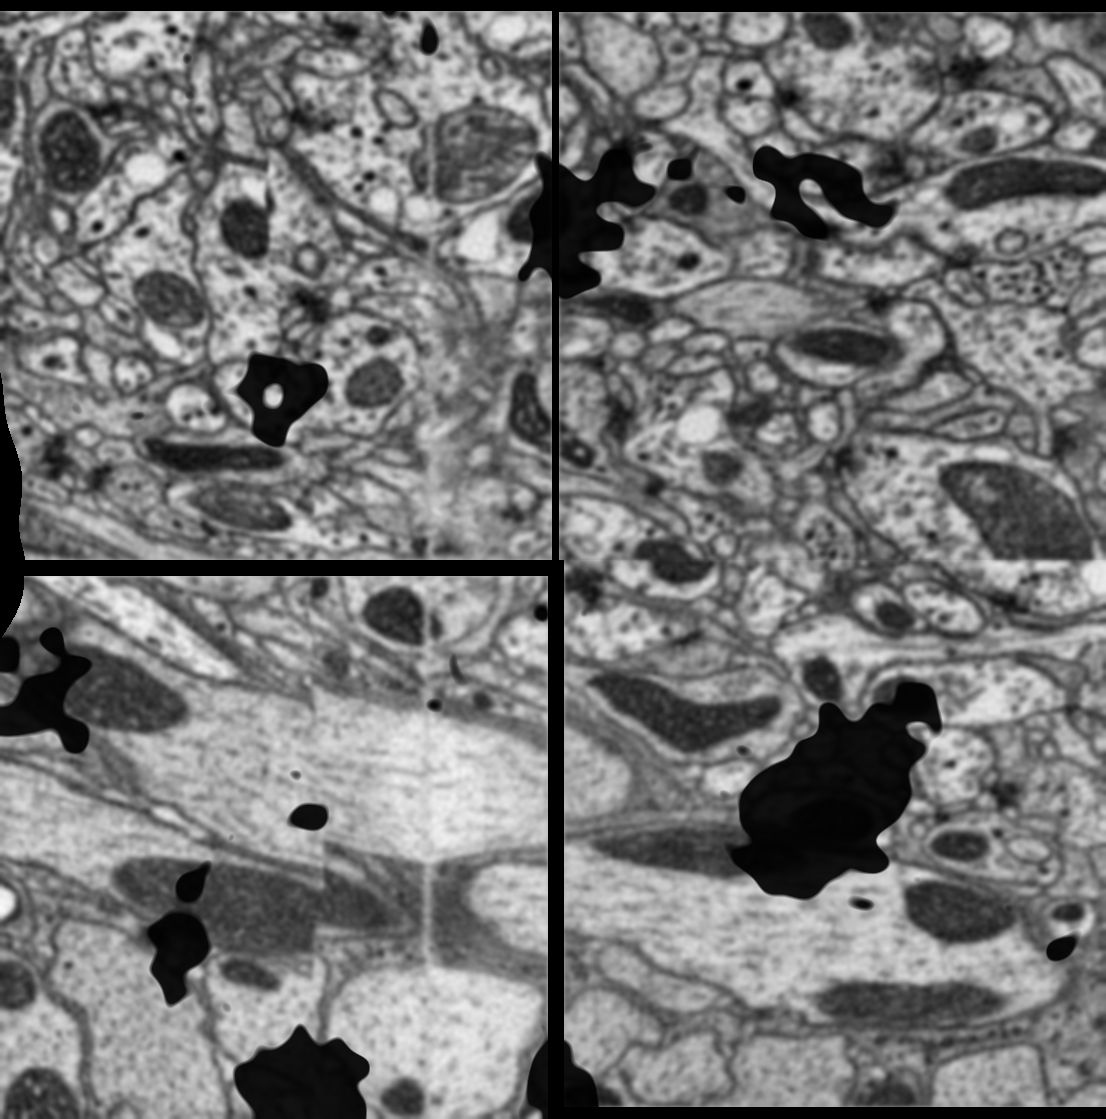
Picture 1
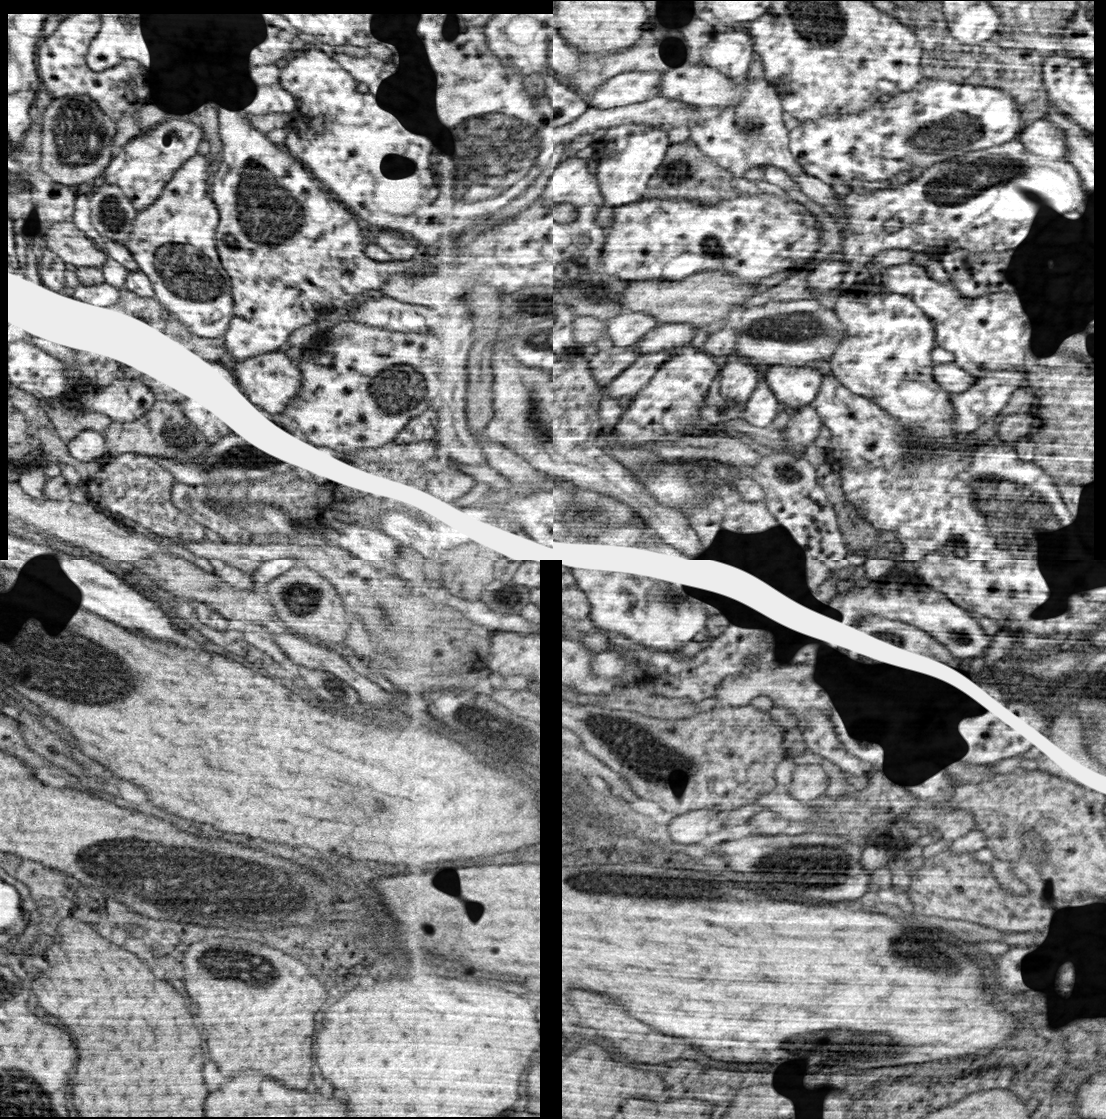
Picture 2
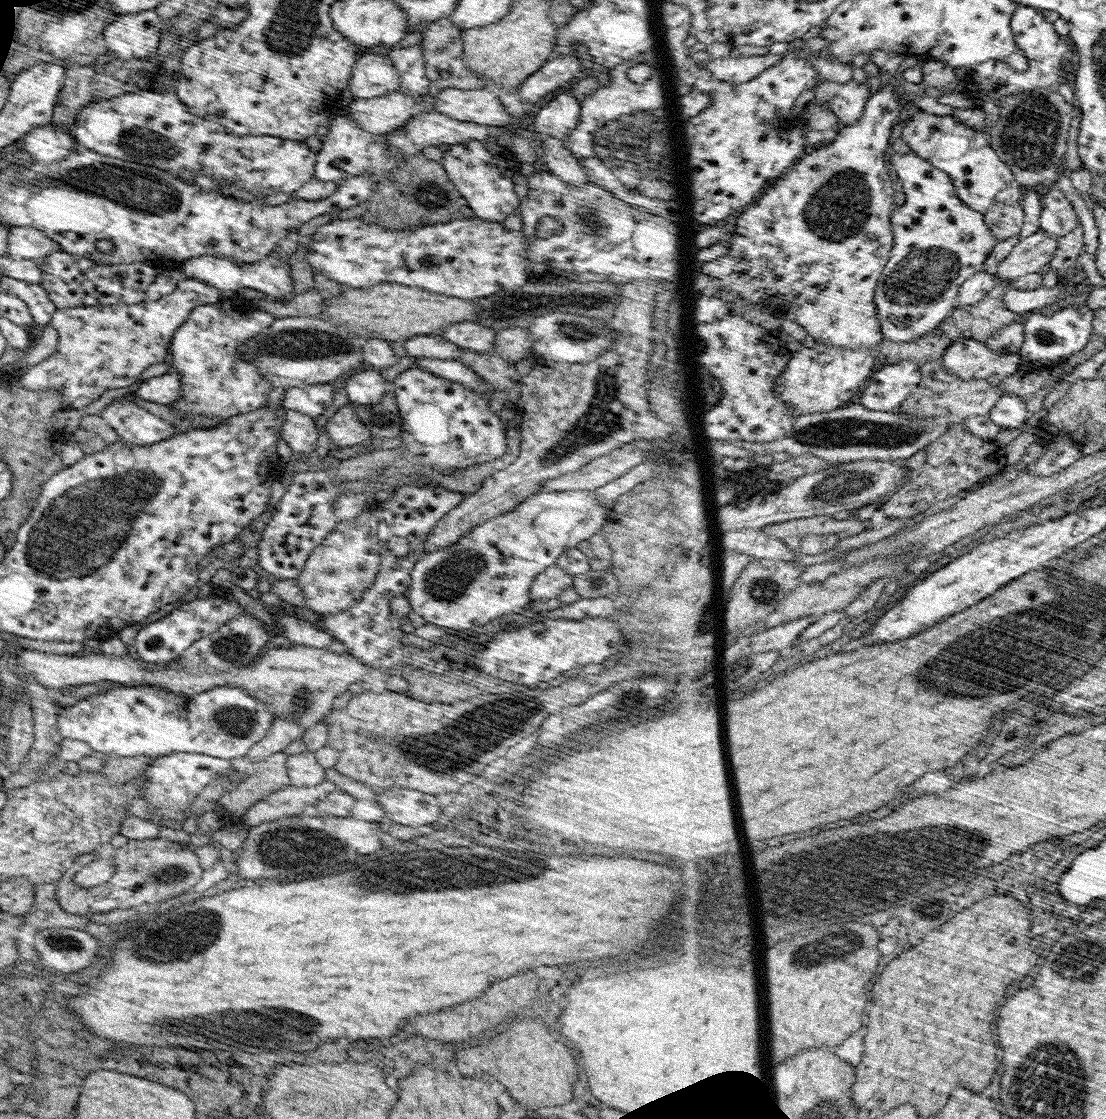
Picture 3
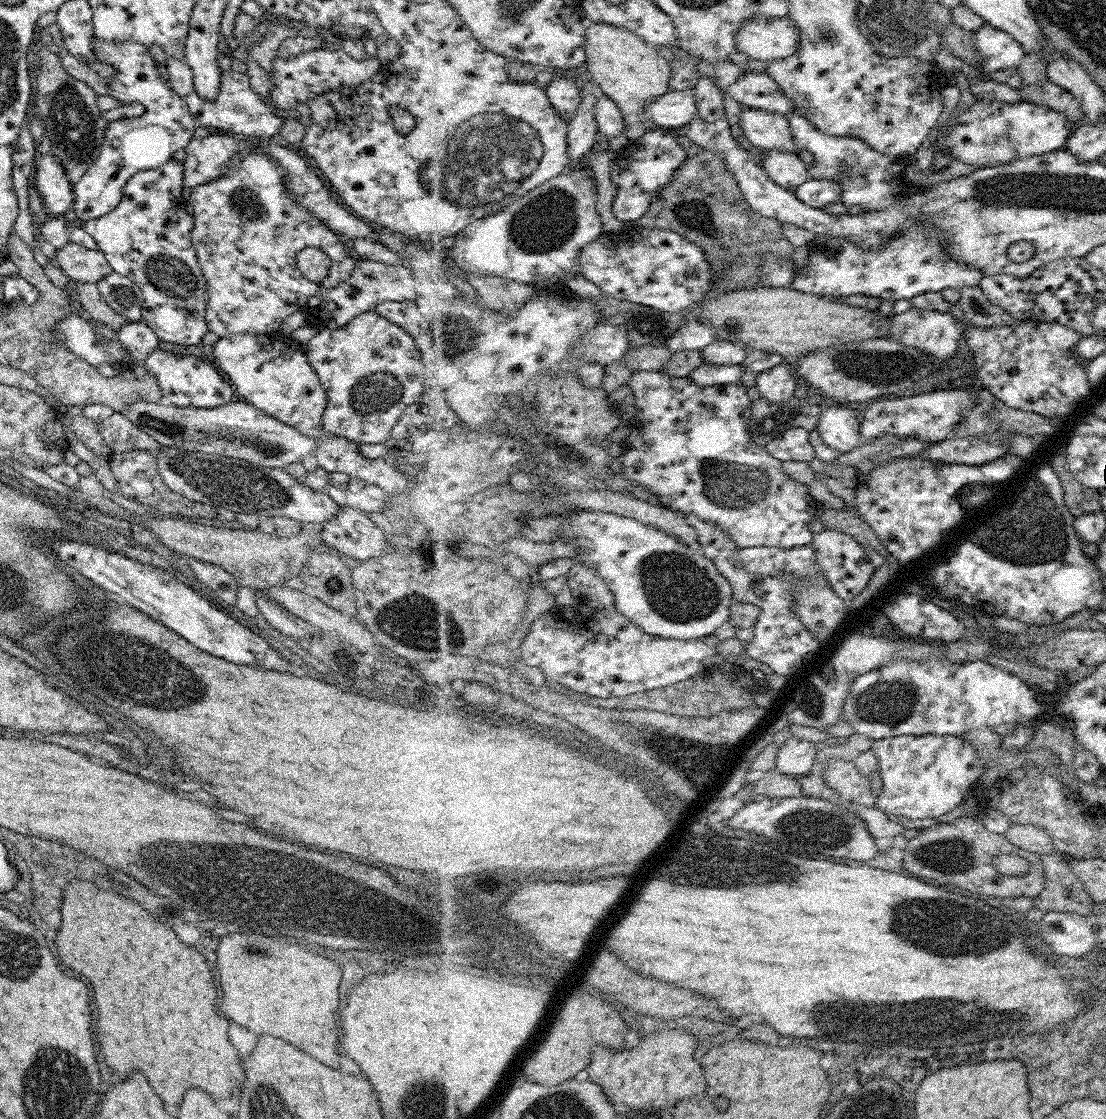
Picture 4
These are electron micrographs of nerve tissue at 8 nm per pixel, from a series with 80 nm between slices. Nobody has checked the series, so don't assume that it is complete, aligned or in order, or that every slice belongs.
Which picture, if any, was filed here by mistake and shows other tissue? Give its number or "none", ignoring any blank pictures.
none

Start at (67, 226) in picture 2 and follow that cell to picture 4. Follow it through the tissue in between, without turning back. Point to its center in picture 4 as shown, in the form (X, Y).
(81, 265)

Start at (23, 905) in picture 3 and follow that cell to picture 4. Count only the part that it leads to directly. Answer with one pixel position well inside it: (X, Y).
(1101, 880)

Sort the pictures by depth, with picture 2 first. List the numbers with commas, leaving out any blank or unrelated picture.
2, 3, 1, 4

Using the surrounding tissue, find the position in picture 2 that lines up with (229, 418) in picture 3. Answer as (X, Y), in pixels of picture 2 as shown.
(877, 405)

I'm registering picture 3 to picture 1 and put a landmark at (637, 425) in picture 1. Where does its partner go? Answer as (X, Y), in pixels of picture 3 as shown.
(491, 426)

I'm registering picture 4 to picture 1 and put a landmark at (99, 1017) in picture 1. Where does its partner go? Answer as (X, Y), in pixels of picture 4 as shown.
(112, 994)

